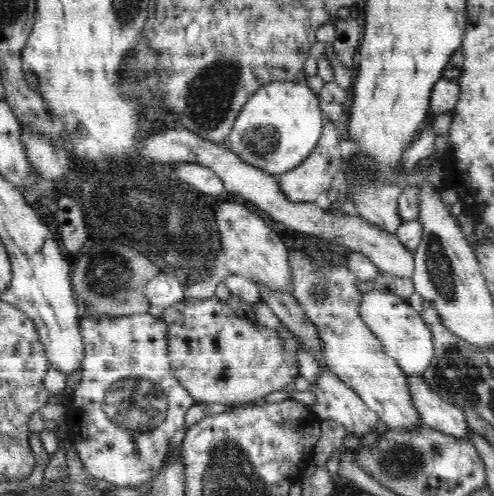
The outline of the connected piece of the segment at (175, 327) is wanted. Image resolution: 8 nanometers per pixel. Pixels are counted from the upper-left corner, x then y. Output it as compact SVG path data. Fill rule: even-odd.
M216 296L208 299L182 300L163 310L160 317L167 325L167 349L169 366L177 382L193 398L196 406L204 402L216 402L216 406L248 406L262 400L287 397L288 390L304 379L304 362L296 353L296 342L288 342L276 326L264 326L264 322L252 318L252 310L236 310L232 302Z

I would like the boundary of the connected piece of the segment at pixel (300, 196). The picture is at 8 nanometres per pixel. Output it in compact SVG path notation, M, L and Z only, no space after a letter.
M328 120L324 122L324 128L313 152L296 169L290 170L277 176L280 189L290 201L314 202L322 192L327 192L335 182L336 176L342 172L346 161L342 159L340 151L340 130L336 129L336 124Z

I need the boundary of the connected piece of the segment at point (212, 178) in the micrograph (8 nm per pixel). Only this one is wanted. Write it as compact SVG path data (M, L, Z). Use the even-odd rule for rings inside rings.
M180 163L170 167L176 181L193 188L198 193L224 196L226 190L212 169L195 163Z

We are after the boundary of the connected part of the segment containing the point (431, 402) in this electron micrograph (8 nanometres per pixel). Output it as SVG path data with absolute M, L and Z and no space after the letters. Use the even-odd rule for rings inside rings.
M418 373L407 377L407 390L411 404L422 424L442 431L444 434L456 435L461 439L469 440L466 417L462 407L449 403L432 389L428 381Z

